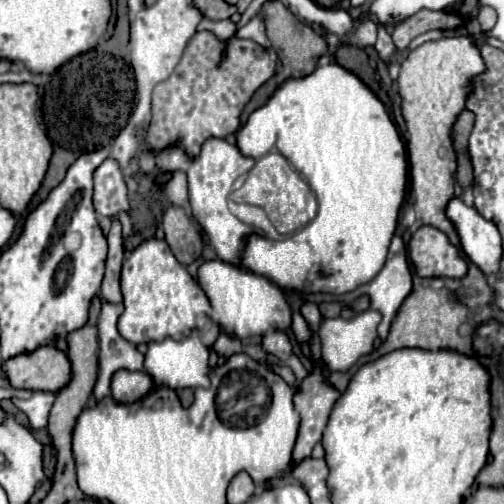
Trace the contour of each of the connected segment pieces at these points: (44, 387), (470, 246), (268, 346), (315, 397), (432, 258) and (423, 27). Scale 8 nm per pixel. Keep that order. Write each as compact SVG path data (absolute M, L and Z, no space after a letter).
M44 345L32 353L8 359L4 373L16 389L58 393L72 379L72 363L64 351Z
M452 197L446 205L446 217L454 223L464 253L486 275L496 273L500 263L500 233L492 221L486 221L474 207L464 205L462 199Z
M268 331L262 337L262 347L264 351L276 355L280 361L286 361L292 355L292 341L286 335L286 331Z
M316 369L300 383L300 391L294 395L296 411L300 413L300 429L296 447L292 453L292 467L300 465L310 457L314 445L322 439L322 431L328 423L328 415L340 397L340 391L332 389L332 385L324 385L324 373Z
M420 227L410 243L410 261L418 277L454 277L452 267L444 267L444 233L436 227Z
M422 9L420 13L412 15L410 19L402 21L400 25L394 27L392 39L396 49L408 49L410 41L418 37L420 33L426 33L430 29L440 29L440 31L452 31L458 27L464 27L466 19L458 13L446 13L446 11L428 11Z

